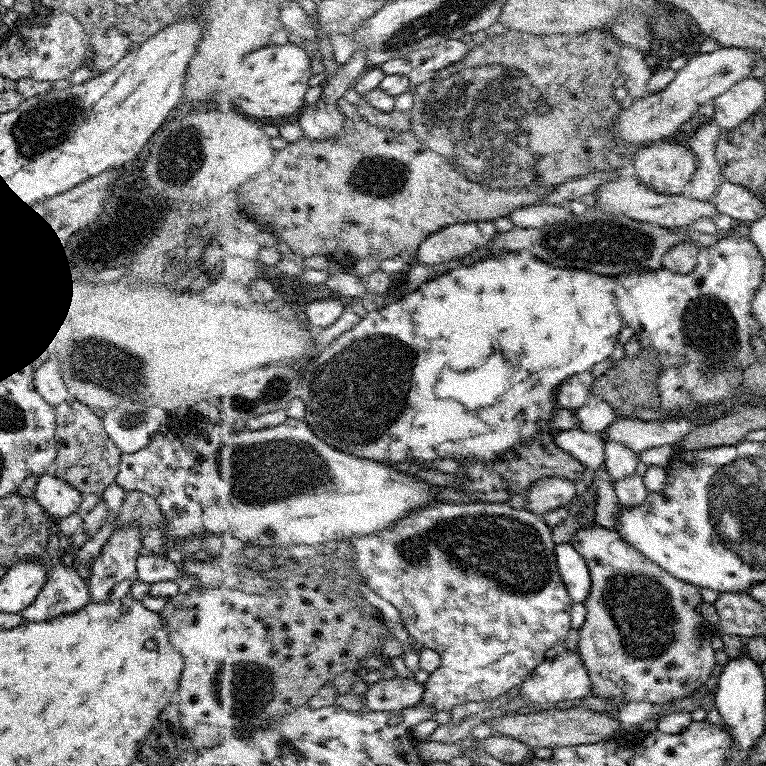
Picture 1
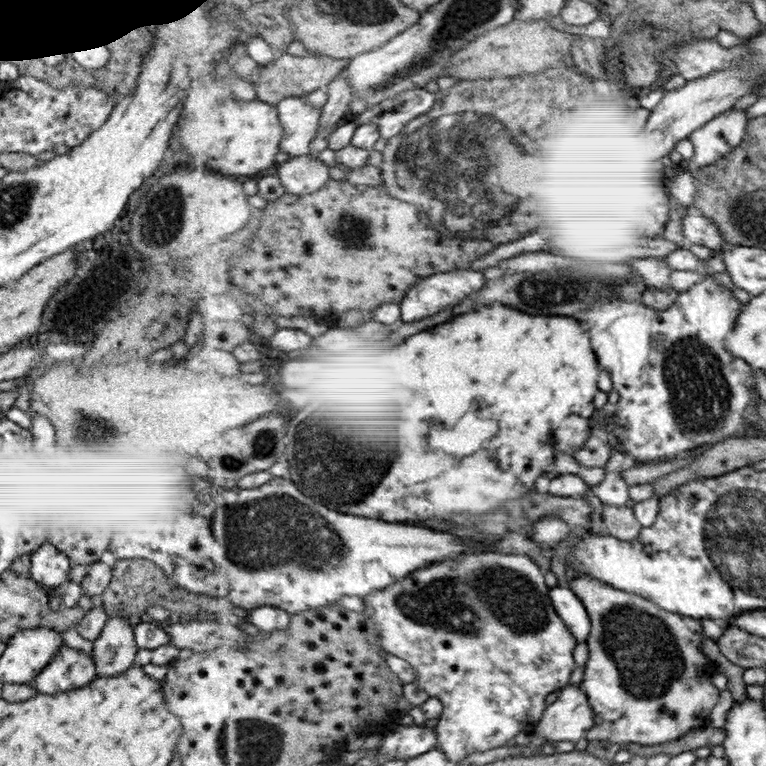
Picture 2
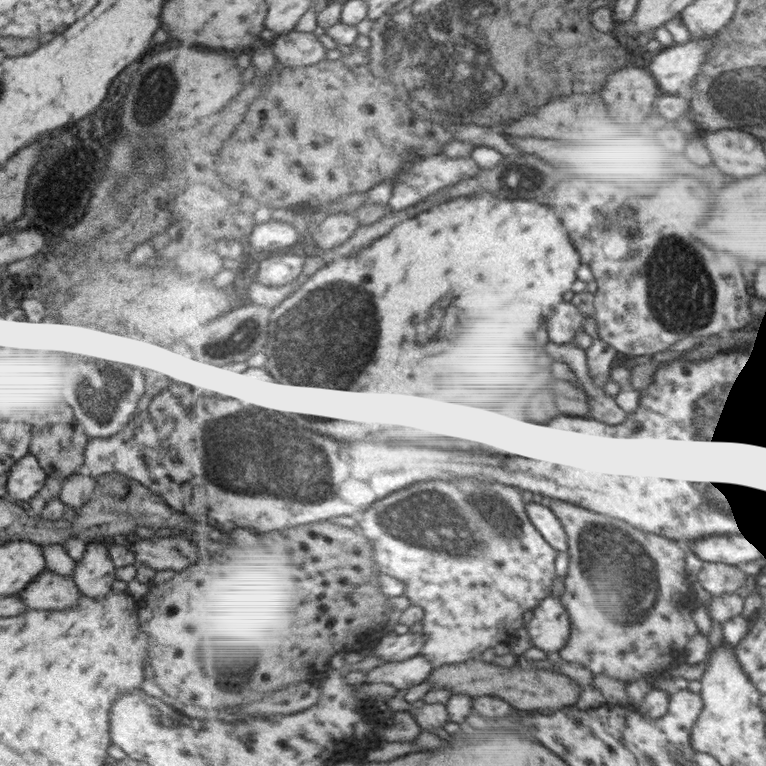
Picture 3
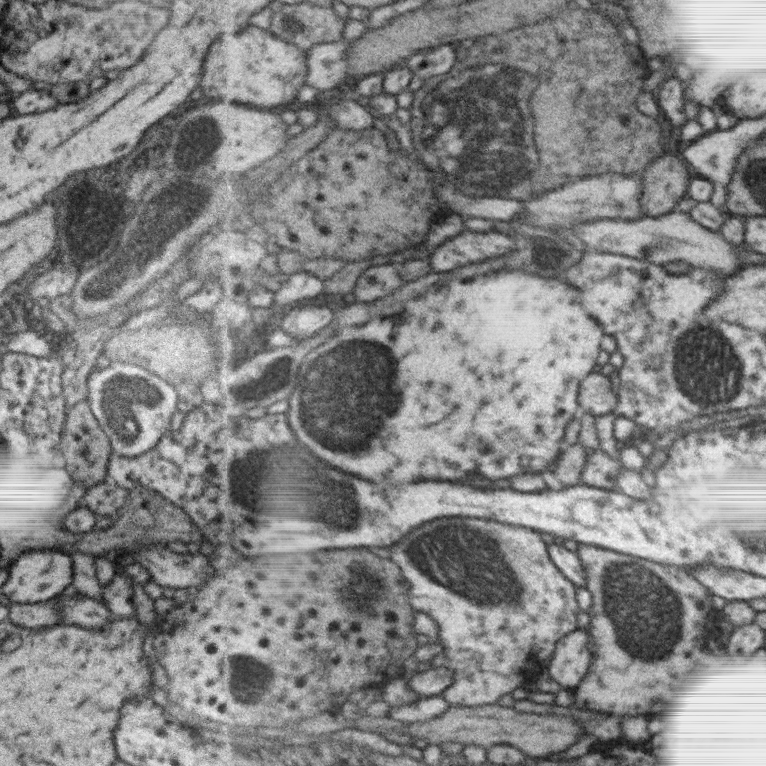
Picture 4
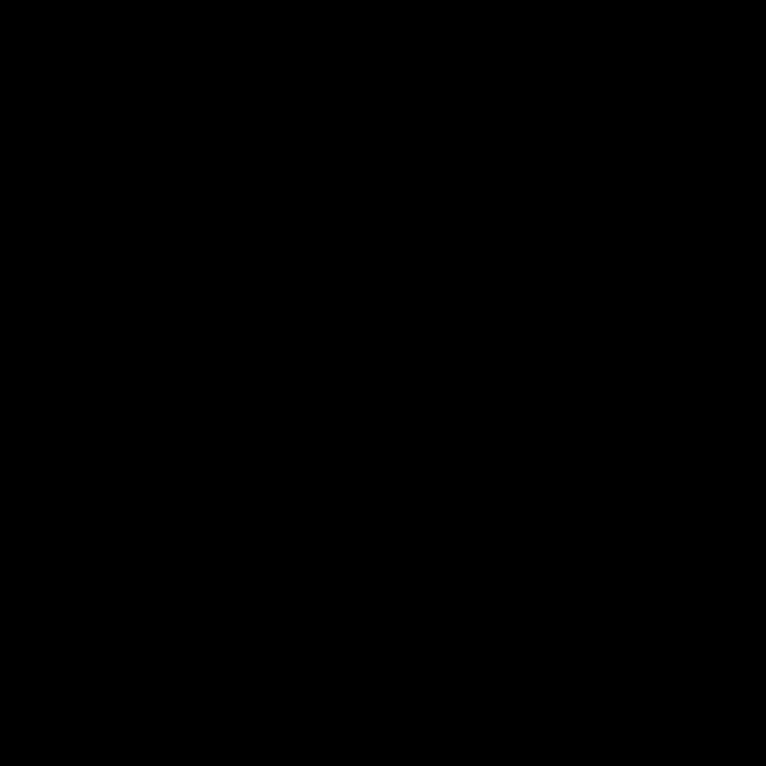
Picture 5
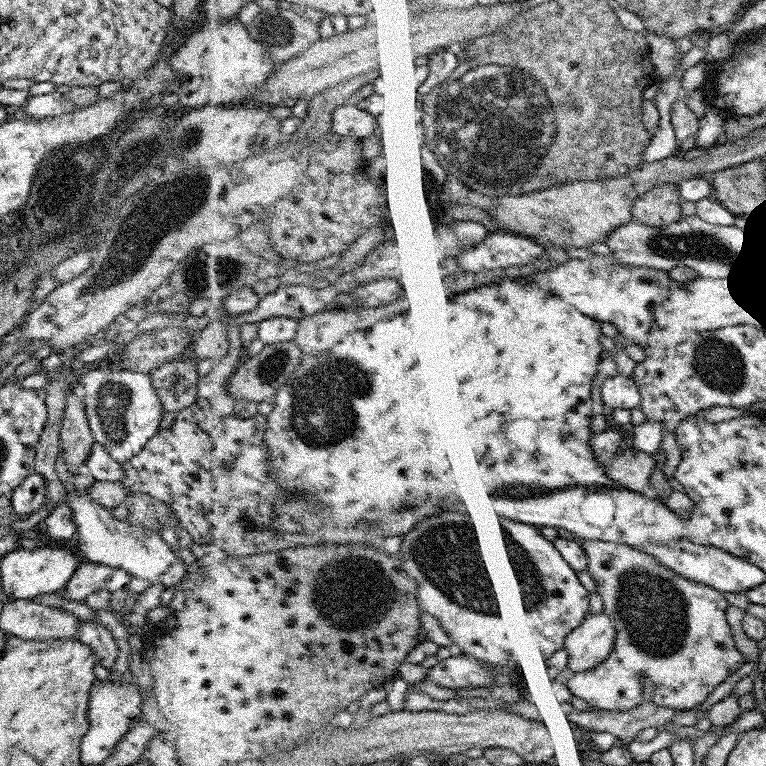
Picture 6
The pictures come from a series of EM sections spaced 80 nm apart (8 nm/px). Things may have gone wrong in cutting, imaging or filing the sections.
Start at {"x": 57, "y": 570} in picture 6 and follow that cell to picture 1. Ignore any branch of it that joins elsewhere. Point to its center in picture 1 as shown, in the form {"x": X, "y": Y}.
{"x": 17, "y": 590}

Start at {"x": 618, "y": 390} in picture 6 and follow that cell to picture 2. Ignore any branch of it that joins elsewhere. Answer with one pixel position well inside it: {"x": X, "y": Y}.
{"x": 572, "y": 435}

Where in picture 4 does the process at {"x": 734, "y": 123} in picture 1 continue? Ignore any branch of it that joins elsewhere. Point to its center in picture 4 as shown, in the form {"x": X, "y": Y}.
{"x": 752, "y": 98}

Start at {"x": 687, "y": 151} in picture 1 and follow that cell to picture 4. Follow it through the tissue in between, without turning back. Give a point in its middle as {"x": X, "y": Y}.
{"x": 667, "y": 182}

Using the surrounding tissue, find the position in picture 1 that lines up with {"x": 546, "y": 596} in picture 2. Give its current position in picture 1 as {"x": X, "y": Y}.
{"x": 549, "y": 552}

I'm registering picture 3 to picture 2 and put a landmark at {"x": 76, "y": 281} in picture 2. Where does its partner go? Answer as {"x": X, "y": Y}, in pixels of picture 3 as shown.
{"x": 61, "y": 167}

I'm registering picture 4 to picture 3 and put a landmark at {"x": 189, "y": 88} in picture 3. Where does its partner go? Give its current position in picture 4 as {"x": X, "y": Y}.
{"x": 227, "y": 144}

